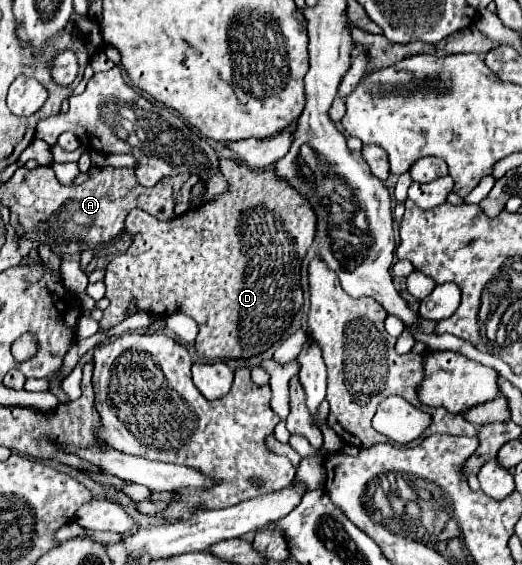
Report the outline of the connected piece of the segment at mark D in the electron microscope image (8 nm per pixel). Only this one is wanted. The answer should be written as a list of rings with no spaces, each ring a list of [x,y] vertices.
[[[221,160],[219,162],[219,170],[223,174],[223,178],[227,180],[227,192],[223,192],[223,196],[215,196],[215,200],[205,202],[199,208],[191,208],[187,210],[183,216],[177,216],[171,222],[161,222],[157,218],[153,218],[151,214],[135,208],[127,214],[125,218],[125,232],[131,236],[131,246],[127,248],[125,254],[115,256],[107,270],[105,270],[105,286],[107,286],[107,298],[109,298],[109,308],[103,312],[103,318],[99,322],[101,330],[113,328],[119,322],[123,322],[125,318],[129,318],[129,306],[135,304],[137,312],[147,312],[151,316],[157,318],[165,318],[165,316],[173,316],[177,312],[183,312],[187,316],[191,316],[197,324],[199,324],[199,336],[195,340],[195,350],[201,358],[251,358],[257,354],[263,354],[265,350],[269,350],[275,342],[281,340],[281,336],[287,332],[287,328],[291,326],[295,314],[299,312],[301,304],[303,304],[303,290],[301,290],[301,260],[305,258],[309,246],[313,244],[315,238],[315,212],[311,210],[309,202],[297,194],[289,184],[281,182],[275,178],[273,170],[251,170],[245,164],[233,162],[233,160]]]

